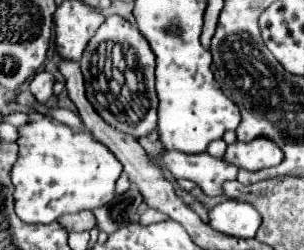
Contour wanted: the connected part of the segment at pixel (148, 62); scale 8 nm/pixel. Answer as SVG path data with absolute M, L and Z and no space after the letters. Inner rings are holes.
M107 16L107 20L99 26L97 34L89 40L83 58L81 58L81 74L85 80L85 94L97 114L103 116L109 126L133 136L143 138L149 136L157 128L157 94L155 94L155 54L151 52L147 40L139 34L135 26L131 26L121 16ZM113 44L127 44L135 50L137 66L141 70L141 82L135 90L129 86L111 86L111 46Z

